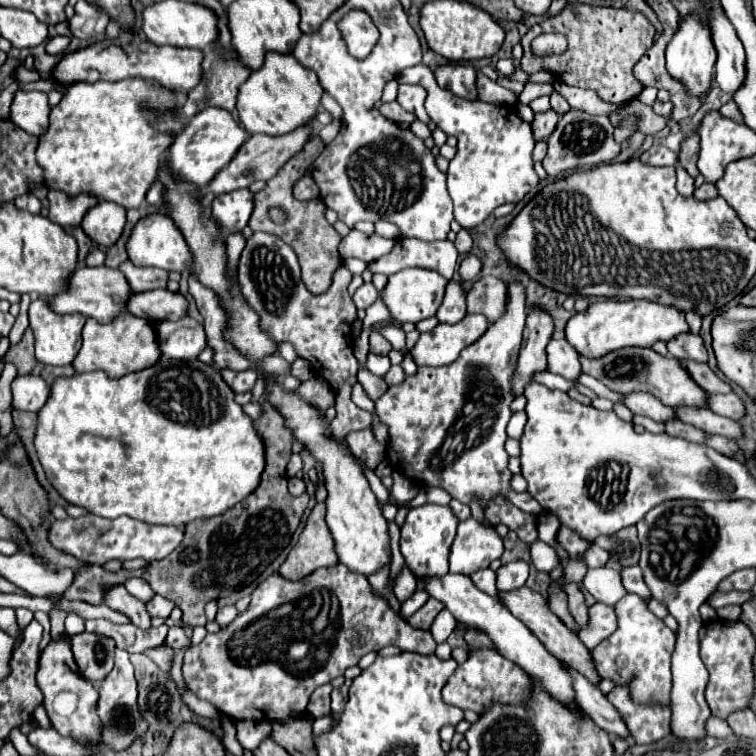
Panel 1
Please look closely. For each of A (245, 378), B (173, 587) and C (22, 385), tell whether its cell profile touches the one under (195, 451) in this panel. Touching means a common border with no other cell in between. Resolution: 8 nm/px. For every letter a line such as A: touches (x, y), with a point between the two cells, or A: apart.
A: touches (226, 382)
B: touches (252, 492)
C: touches (47, 401)

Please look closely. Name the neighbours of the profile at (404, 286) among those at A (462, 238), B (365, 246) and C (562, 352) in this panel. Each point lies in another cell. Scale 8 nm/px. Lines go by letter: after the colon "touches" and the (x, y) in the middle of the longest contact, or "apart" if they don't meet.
A: apart
B: apart
C: apart

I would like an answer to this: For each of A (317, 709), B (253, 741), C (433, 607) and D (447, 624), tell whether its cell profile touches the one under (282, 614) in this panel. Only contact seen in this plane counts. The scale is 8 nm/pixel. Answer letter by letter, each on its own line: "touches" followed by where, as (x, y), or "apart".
A: touches (312, 693)
B: touches (254, 719)
C: touches (416, 627)
D: touches (433, 636)

